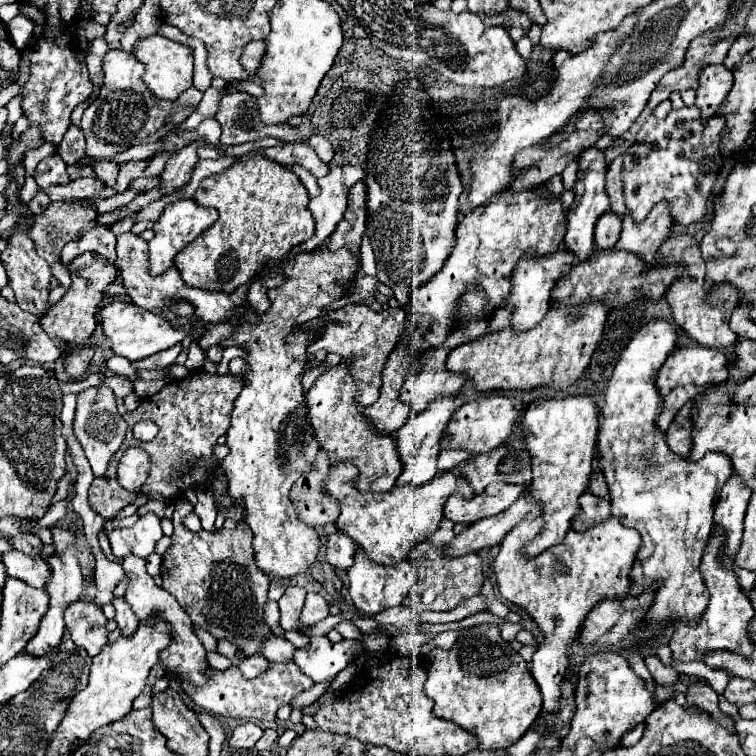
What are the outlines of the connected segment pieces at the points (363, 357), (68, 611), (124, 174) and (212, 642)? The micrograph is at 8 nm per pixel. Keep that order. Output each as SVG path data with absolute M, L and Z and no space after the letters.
M349 303L344 308L331 311L328 316L329 323L325 332L321 330L321 336L307 348L309 354L313 350L327 350L335 352L341 358L355 358L355 382L359 382L359 404L369 406L379 398L381 388L381 372L389 360L389 354L399 343L405 332L405 311L400 308L381 309L372 311L366 304Z
M73 602L65 608L65 626L71 630L75 646L85 648L91 656L99 654L99 650L107 644L105 622L107 618L95 604Z
M139 160L139 161L128 161L120 164L119 174L117 178L117 183L113 188L107 186L101 194L97 194L92 196L91 198L83 200L84 203L87 200L95 200L95 199L105 199L109 198L113 195L123 193L128 189L128 186L131 180L138 178L146 167L149 165L150 160Z
M195 625L195 633L198 638L201 640L202 644L205 646L207 652L216 652L217 648L217 639L214 638L209 632L199 628Z

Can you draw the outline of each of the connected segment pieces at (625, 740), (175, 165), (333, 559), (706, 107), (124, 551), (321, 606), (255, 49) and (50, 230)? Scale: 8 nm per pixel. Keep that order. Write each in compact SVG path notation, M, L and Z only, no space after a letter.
M640 723L633 730L625 734L621 740L621 746L629 747L635 745L642 738L645 724Z
M195 140L189 146L181 148L173 158L169 158L165 170L161 172L161 184L159 184L165 188L165 192L173 192L175 188L181 188L191 180L191 174L199 162L197 150L201 146L209 146L209 144L203 140Z
M333 532L327 538L327 562L333 568L347 570L353 562L353 554L355 554L355 542L347 534Z
M709 64L699 72L699 88L695 104L699 106L703 120L711 118L727 96L727 90L731 90L733 74L723 64Z
M145 514L133 524L131 528L119 528L109 534L111 550L117 558L133 554L139 558L147 558L153 550L159 538L163 536L159 518L155 514Z
M309 592L305 606L301 610L301 622L303 624L317 624L319 620L329 616L329 602L323 600L321 594L317 592Z
M249 42L247 50L243 52L243 66L249 72L257 72L261 68L263 56L265 56L265 42Z
M51 202L47 210L35 218L37 253L52 266L60 259L66 243L79 240L79 232L97 218L95 209L81 203Z

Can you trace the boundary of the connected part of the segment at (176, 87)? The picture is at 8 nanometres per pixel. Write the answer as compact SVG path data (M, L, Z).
M153 34L147 38L139 38L133 52L131 52L139 62L145 64L145 74L143 82L147 88L163 100L177 100L177 96L193 84L193 48L173 42L165 36Z

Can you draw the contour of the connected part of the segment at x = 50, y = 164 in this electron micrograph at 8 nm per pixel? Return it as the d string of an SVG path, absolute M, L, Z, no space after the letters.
M57 154L47 156L45 160L41 160L37 164L35 180L39 186L55 186L55 184L69 184L71 182L71 178L67 174L67 164Z

